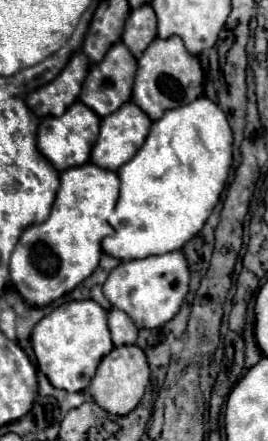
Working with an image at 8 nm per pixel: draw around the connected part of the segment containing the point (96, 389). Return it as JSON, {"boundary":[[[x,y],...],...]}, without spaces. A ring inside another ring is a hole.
{"boundary":[[[115,346],[99,364],[93,380],[91,380],[91,394],[95,398],[95,402],[105,408],[111,414],[127,414],[131,412],[143,398],[145,388],[149,386],[149,362],[145,352],[137,346]]]}

